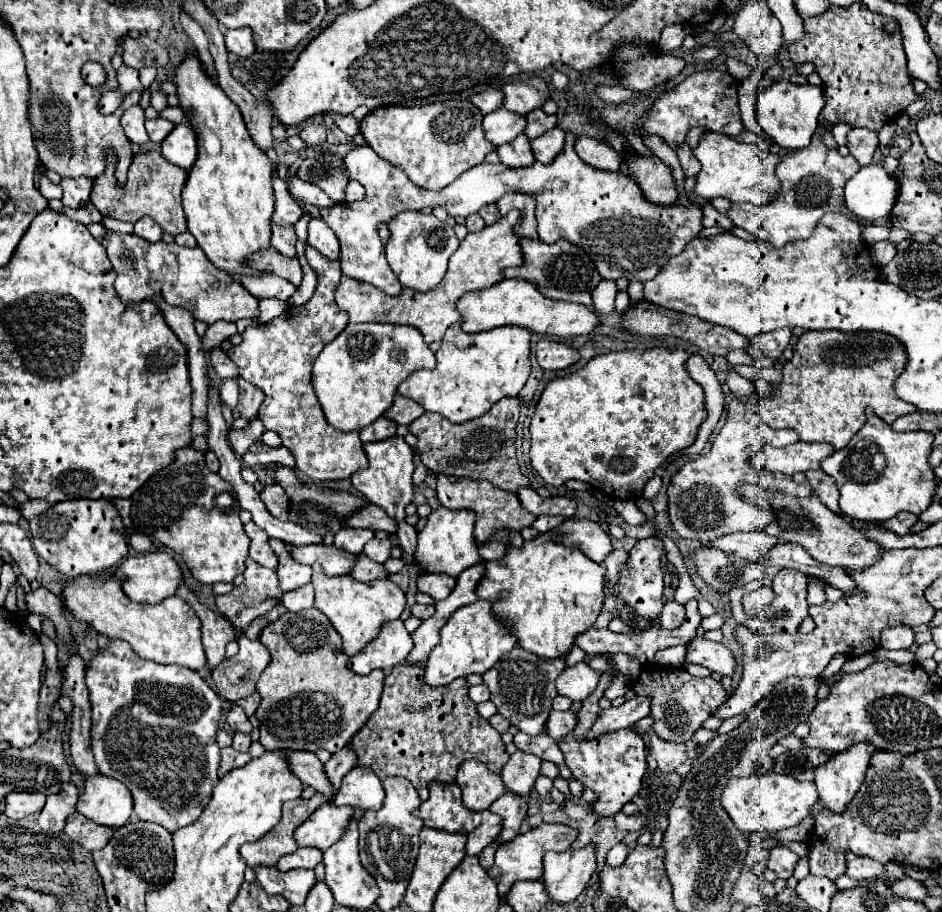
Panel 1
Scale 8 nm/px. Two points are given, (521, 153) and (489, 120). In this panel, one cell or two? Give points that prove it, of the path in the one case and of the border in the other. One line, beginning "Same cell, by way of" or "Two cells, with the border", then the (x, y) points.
Two cells, with the border (496, 148), (507, 143), (511, 143), (511, 141), (514, 141), (521, 133), (524, 133)

